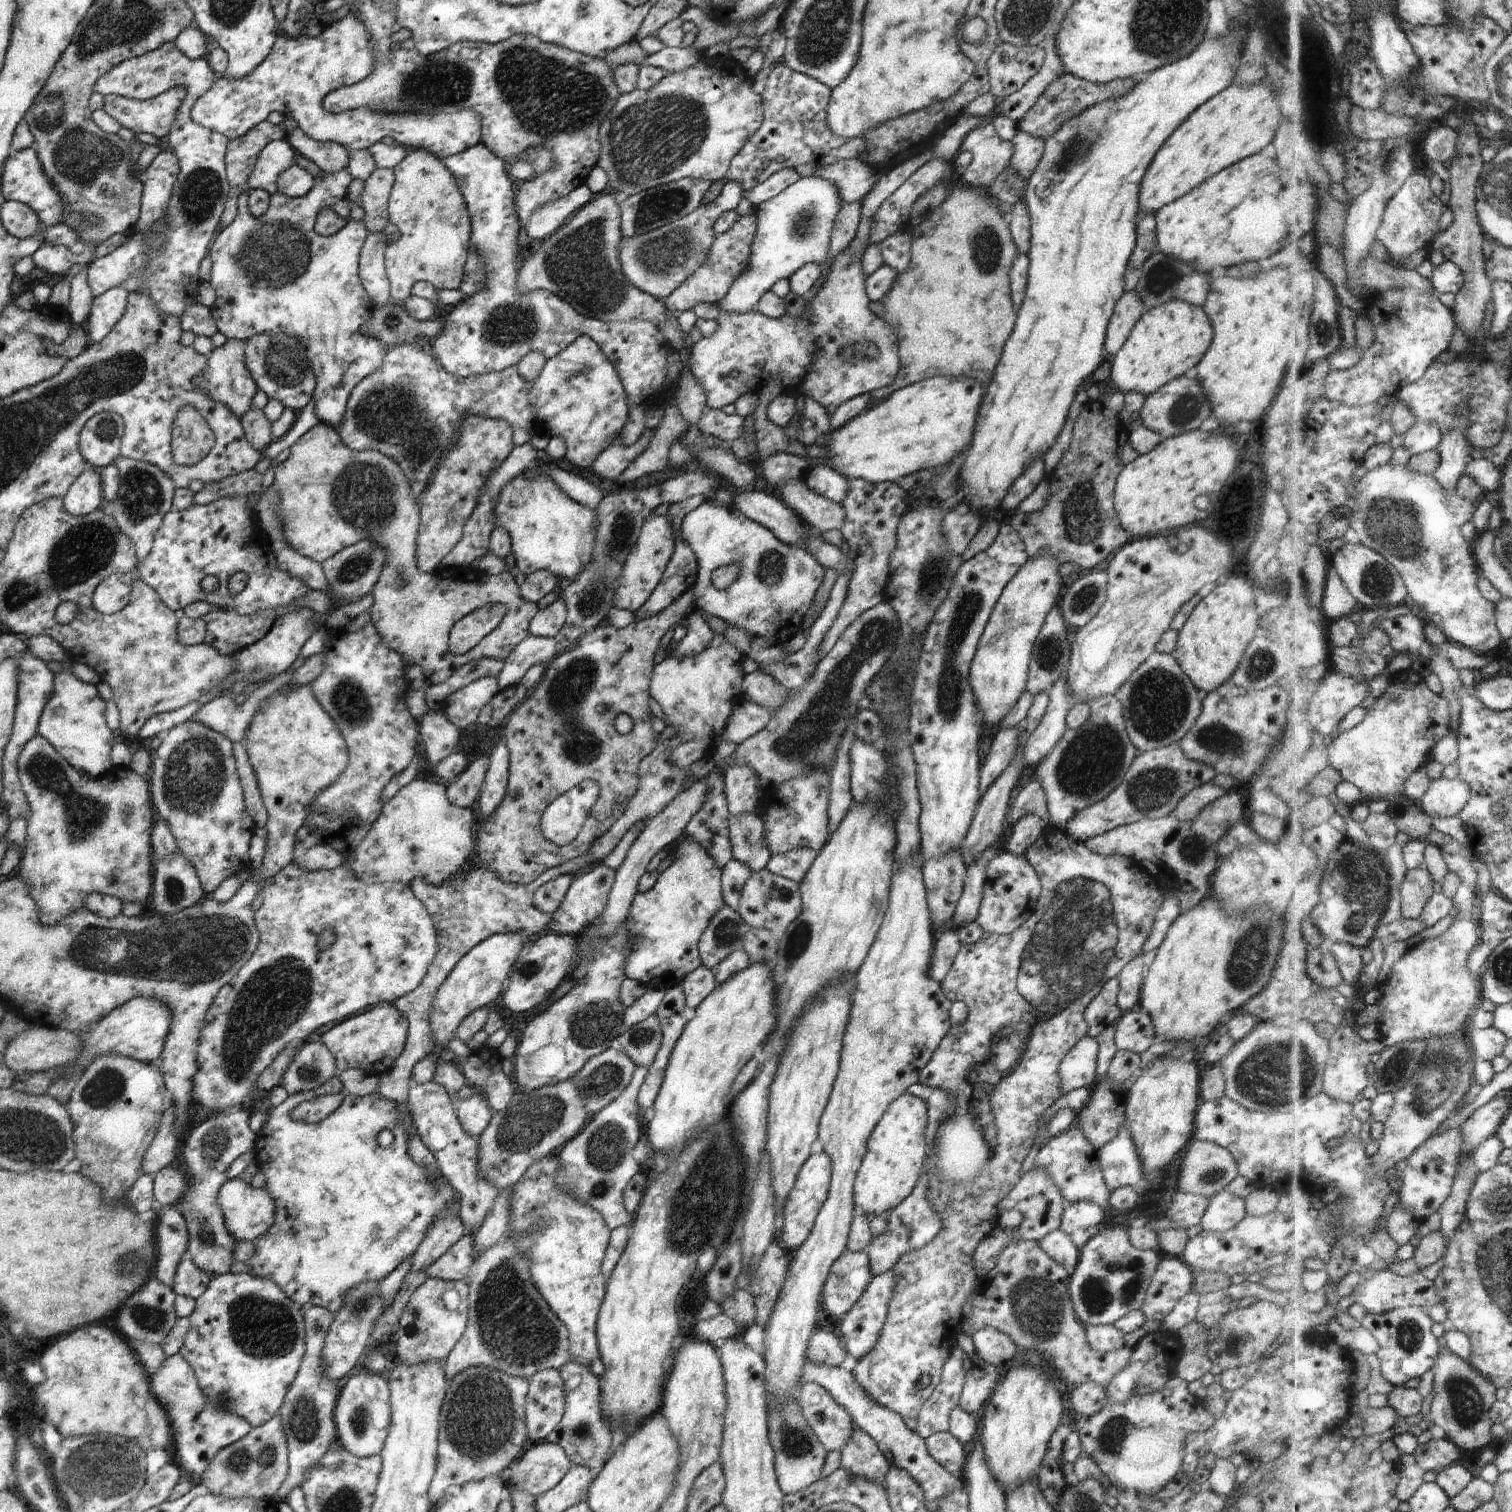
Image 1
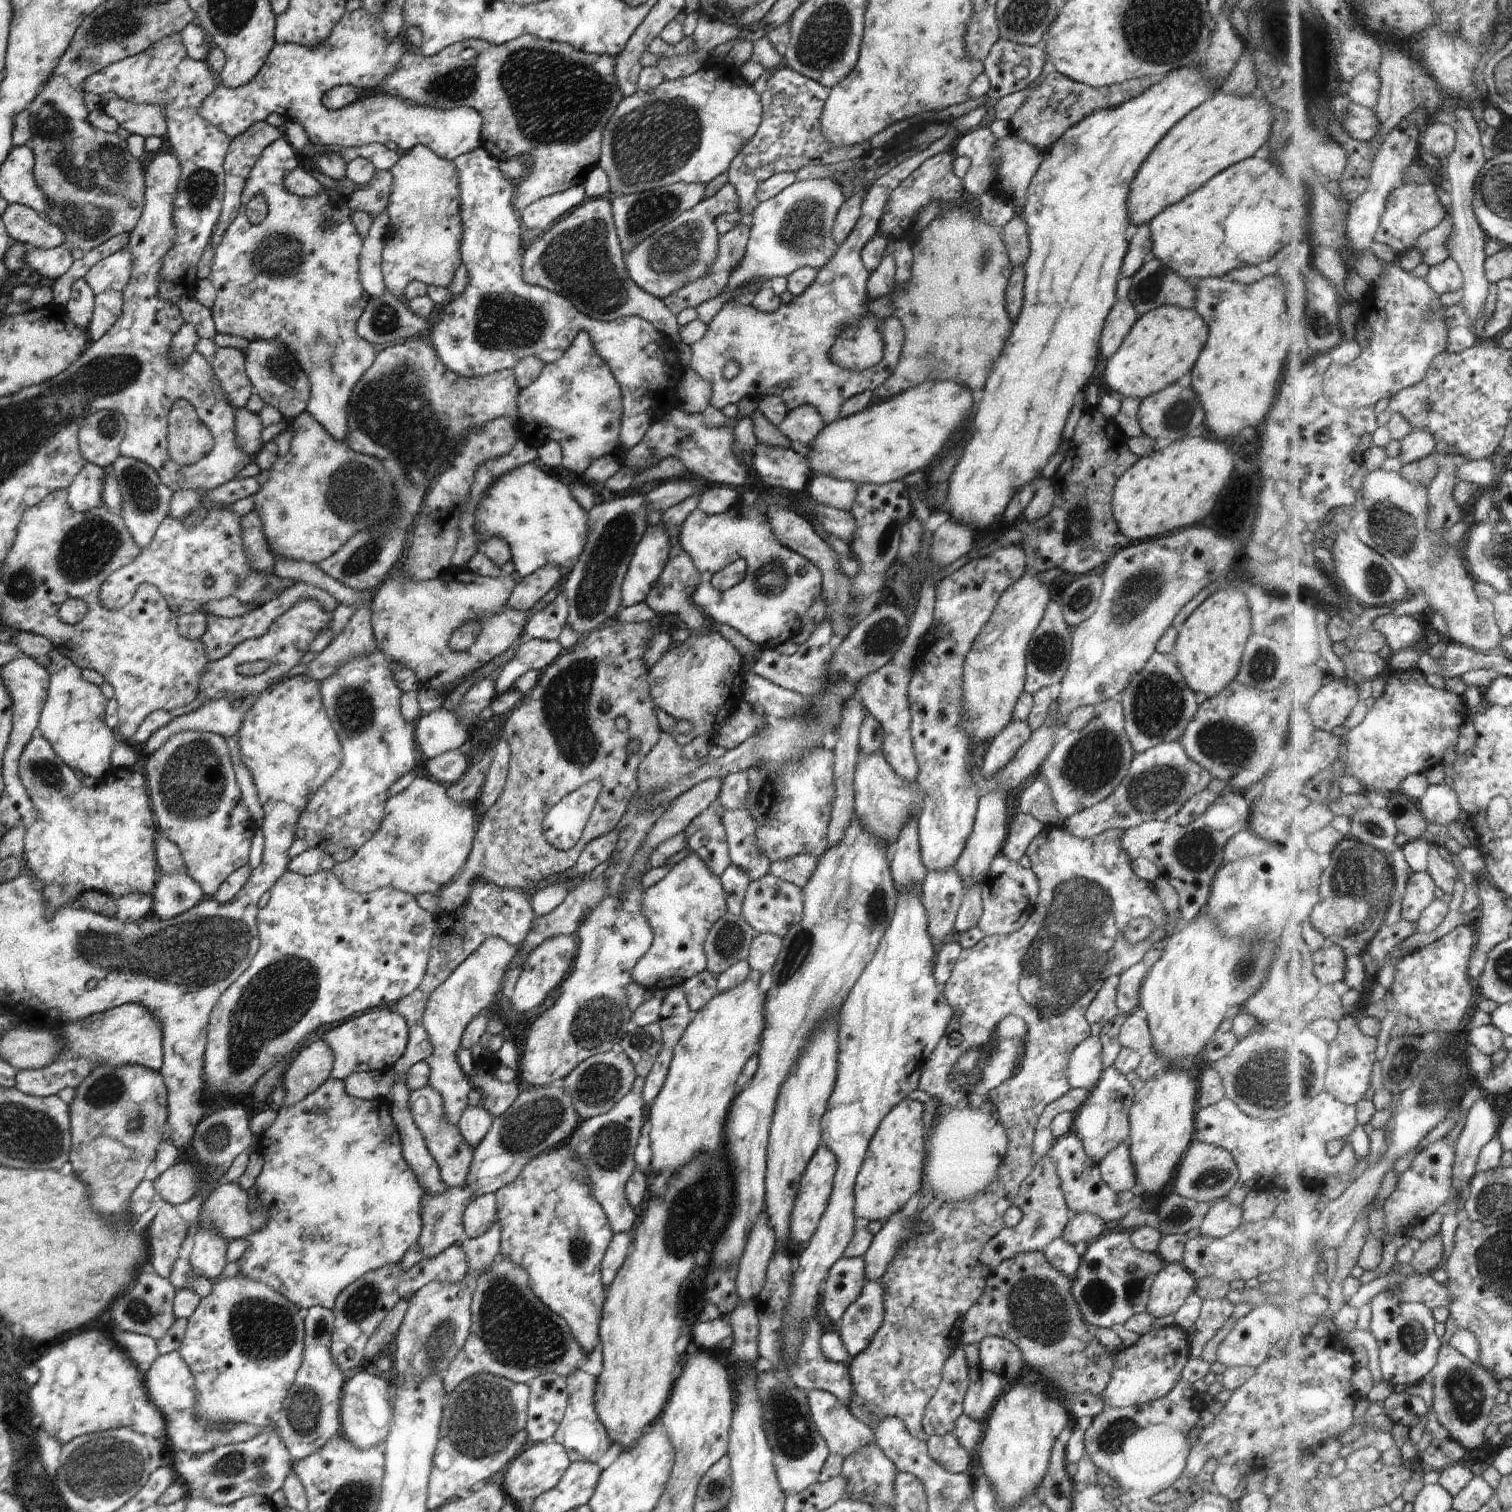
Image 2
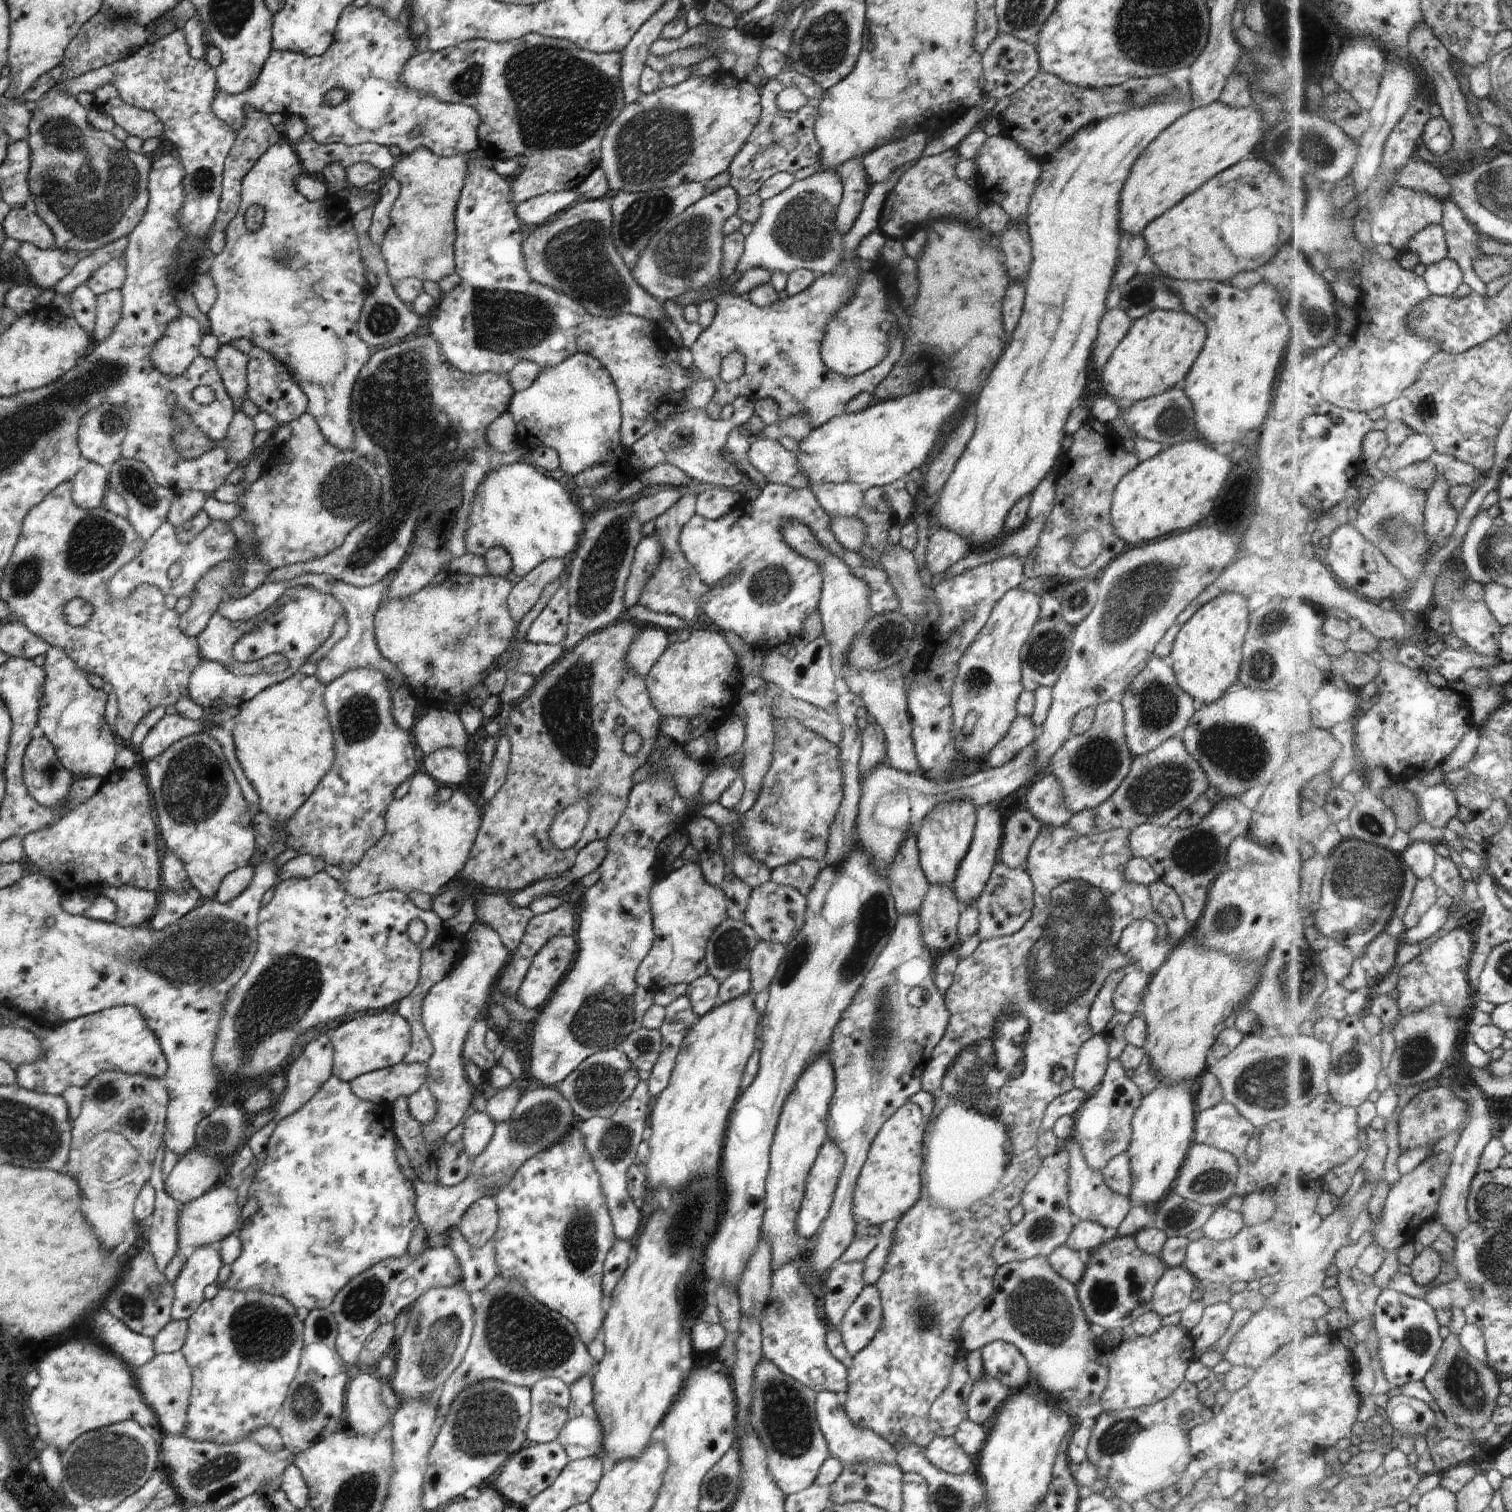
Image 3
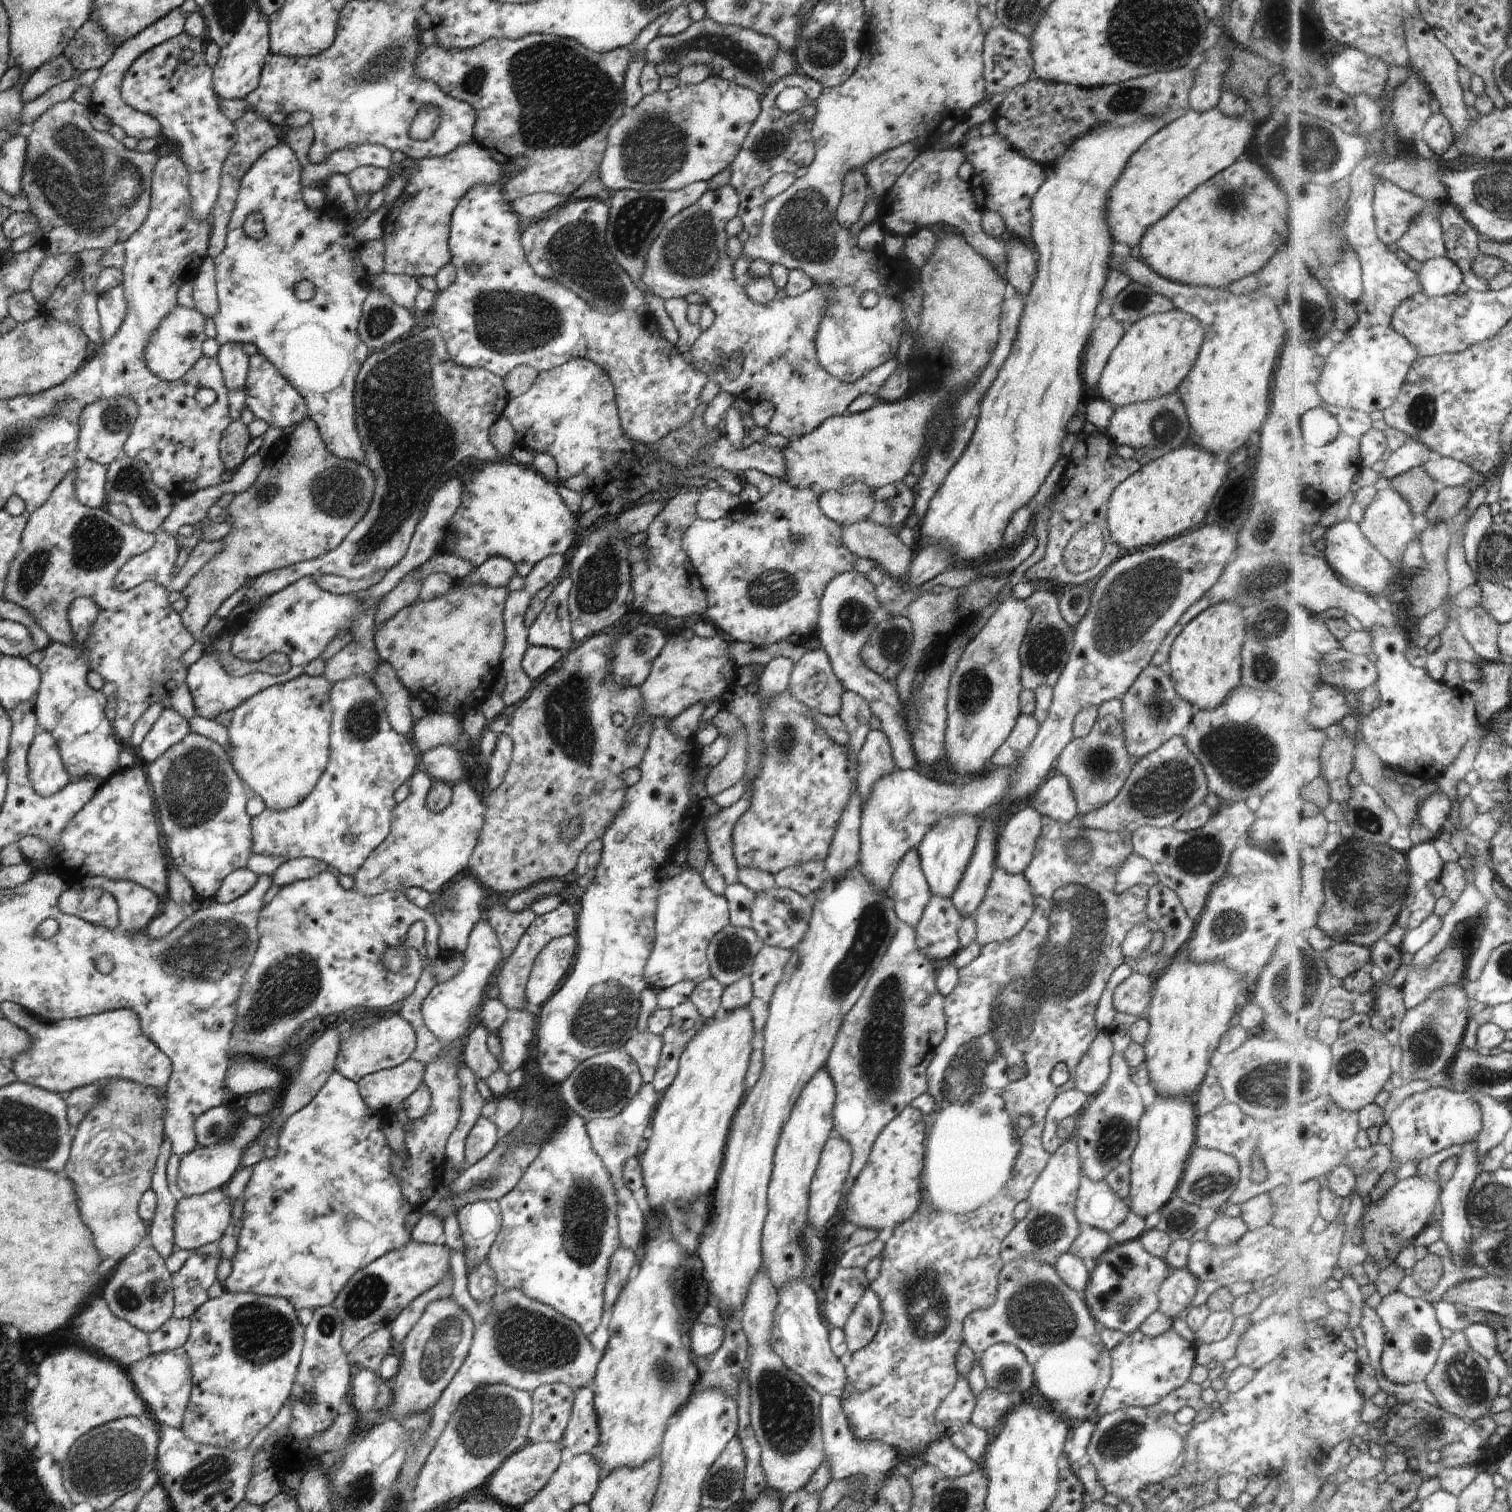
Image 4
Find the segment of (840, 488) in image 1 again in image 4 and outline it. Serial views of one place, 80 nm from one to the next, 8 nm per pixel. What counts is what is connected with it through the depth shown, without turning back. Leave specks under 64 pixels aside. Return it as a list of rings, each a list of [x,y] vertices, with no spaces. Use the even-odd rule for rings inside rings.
[[[852,483],[837,491],[823,492],[818,498],[822,512],[841,527],[866,521],[874,508],[875,489]]]

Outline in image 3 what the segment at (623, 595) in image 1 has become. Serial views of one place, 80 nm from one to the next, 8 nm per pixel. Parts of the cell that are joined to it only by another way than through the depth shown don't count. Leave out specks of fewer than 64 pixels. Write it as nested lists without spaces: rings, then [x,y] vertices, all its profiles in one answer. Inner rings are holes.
[[[653,534],[637,544],[631,573],[625,584],[625,605],[628,608],[637,604],[644,583],[651,577],[662,554],[662,547]]]

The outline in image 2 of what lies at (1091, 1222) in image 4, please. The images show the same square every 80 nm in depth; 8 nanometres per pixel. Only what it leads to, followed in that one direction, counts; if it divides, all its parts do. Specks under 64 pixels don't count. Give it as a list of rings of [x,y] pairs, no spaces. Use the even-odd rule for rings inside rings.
[[[1074,1133],[1063,1136],[1051,1146],[1046,1157],[1050,1157],[1055,1162],[1066,1204],[1072,1212],[1078,1215],[1095,1214],[1109,1228],[1116,1227],[1125,1215],[1122,1205],[1118,1203],[1117,1194],[1103,1181],[1098,1164],[1086,1156],[1082,1141]]]

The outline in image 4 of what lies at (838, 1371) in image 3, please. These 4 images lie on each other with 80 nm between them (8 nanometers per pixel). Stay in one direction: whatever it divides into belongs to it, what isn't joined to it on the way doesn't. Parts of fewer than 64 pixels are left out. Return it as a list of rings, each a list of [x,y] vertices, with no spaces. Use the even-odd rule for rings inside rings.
[[[802,1279],[791,1281],[778,1291],[779,1305],[776,1307],[775,1321],[772,1325],[771,1345],[780,1355],[782,1362],[796,1374],[799,1374],[812,1388],[816,1389],[821,1395],[834,1395],[838,1392],[840,1398],[840,1390],[846,1384],[845,1366],[836,1358],[832,1352],[829,1343],[829,1332],[820,1318],[820,1310],[818,1309],[818,1299],[814,1293],[813,1283]]]

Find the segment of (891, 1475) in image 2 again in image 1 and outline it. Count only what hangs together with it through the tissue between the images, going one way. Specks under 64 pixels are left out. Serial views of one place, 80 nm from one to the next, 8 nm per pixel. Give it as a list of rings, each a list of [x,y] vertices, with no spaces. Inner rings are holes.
[[[856,1428],[851,1439],[840,1452],[841,1467],[854,1477],[885,1484],[891,1464],[877,1448],[876,1443],[862,1429]]]

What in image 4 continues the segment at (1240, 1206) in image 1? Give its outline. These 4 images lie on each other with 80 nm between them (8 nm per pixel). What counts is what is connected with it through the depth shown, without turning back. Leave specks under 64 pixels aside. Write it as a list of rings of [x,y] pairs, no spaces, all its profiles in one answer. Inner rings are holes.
[[[1222,1211],[1208,1226],[1206,1240],[1217,1247],[1227,1247],[1238,1242],[1249,1229],[1240,1216],[1229,1217]]]

